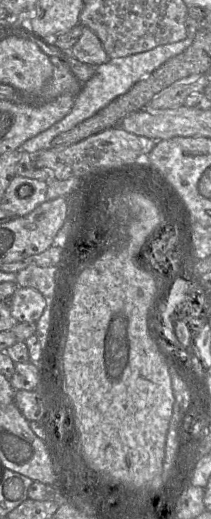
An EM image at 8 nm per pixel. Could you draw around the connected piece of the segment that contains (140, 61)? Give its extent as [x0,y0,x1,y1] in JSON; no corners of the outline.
[18,36,194,153]

